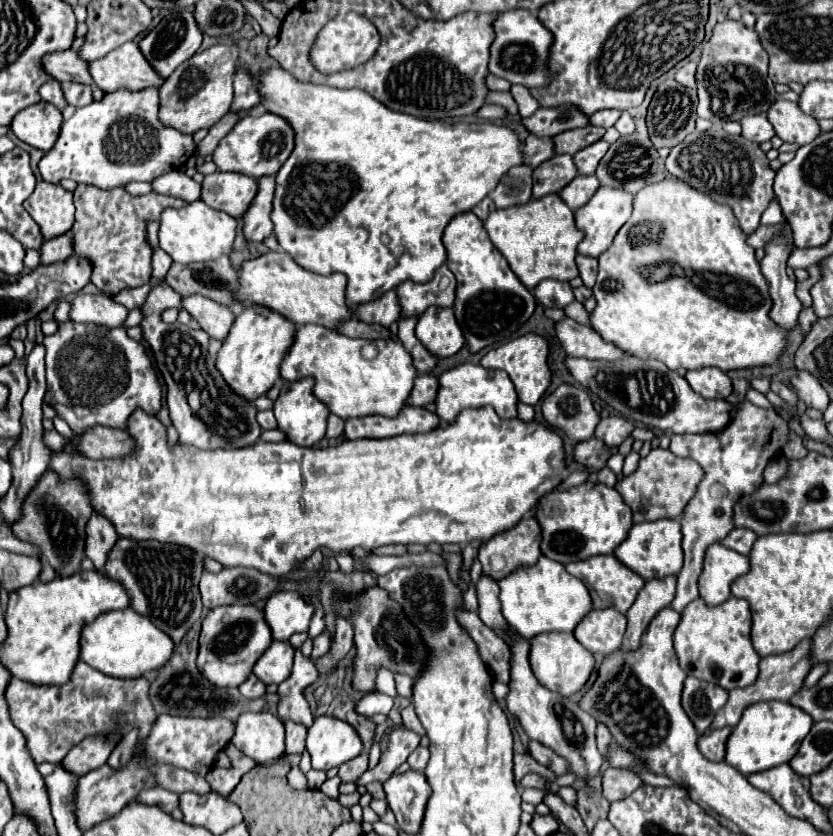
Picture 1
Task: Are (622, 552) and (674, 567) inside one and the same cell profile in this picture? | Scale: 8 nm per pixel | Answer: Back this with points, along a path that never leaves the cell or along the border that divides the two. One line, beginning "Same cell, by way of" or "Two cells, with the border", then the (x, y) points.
Same cell, by way of (647, 565), (672, 561)

